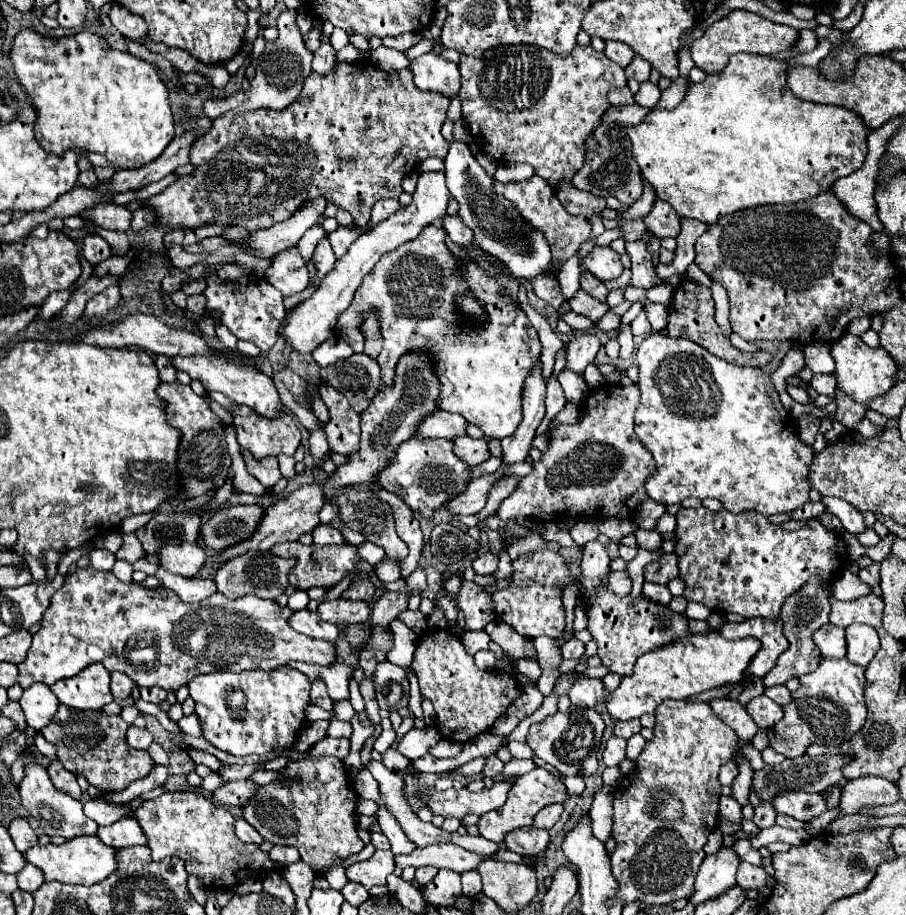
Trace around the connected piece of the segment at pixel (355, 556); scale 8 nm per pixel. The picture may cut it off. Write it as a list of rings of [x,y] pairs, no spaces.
[[[299,541],[295,543],[277,543],[271,547],[273,555],[285,557],[285,559],[295,559],[295,565],[289,573],[291,585],[297,585],[299,589],[311,589],[311,587],[325,587],[331,589],[339,581],[343,581],[347,575],[351,575],[359,567],[359,553],[355,545],[343,543],[343,545],[329,545],[329,547],[319,547],[319,545],[303,545]]]

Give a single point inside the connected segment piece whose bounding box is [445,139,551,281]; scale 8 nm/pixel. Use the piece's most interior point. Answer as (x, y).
(498, 229)

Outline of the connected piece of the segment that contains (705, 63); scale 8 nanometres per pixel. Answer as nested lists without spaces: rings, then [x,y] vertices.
[[[735,9],[729,15],[725,15],[723,19],[715,21],[713,25],[709,25],[701,37],[693,39],[691,57],[693,57],[693,61],[695,61],[695,65],[699,69],[703,69],[707,73],[713,73],[713,71],[721,71],[727,65],[727,61],[729,61],[729,57],[733,53],[773,55],[773,53],[785,51],[791,45],[795,45],[797,37],[799,37],[799,31],[793,29],[793,27],[773,23],[773,21],[761,17],[761,15],[751,13],[751,11]]]

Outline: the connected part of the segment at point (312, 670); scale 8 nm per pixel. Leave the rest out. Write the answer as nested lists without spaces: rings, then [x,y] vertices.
[[[335,661],[333,665],[309,665],[304,662],[290,662],[290,667],[299,669],[301,673],[305,673],[309,677],[309,681],[321,679],[327,685],[329,697],[333,701],[341,701],[341,699],[349,699],[349,681],[353,677],[353,667],[343,663],[343,661]]]

